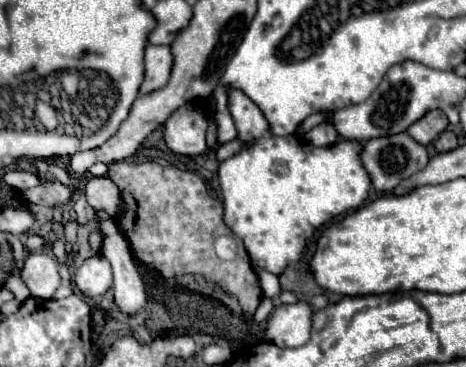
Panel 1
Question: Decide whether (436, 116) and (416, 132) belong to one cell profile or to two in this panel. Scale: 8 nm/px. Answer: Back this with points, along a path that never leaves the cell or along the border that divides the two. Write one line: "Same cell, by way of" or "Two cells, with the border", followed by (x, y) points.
Same cell, by way of (431, 131)

